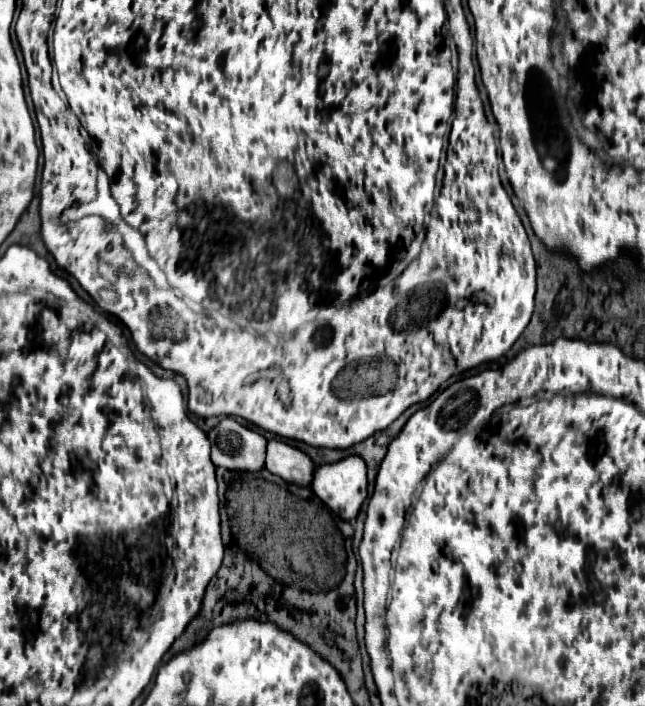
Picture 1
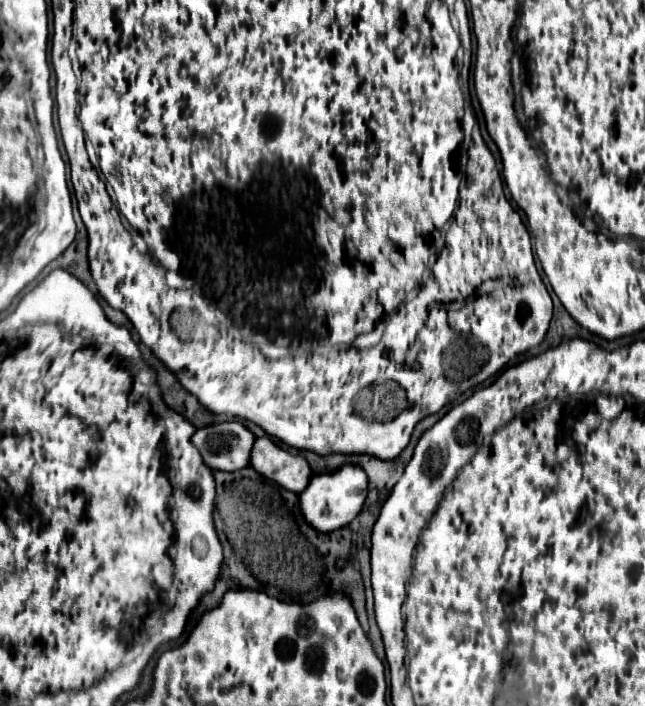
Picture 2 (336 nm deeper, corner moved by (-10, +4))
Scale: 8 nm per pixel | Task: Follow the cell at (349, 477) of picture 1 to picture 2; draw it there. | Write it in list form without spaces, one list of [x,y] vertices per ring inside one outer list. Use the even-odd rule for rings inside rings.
[[[344,464],[342,468],[330,474],[314,474],[308,488],[300,494],[302,514],[320,532],[332,532],[336,528],[342,528],[360,514],[362,504],[366,500],[366,488],[368,488],[368,478],[364,470],[354,464]]]

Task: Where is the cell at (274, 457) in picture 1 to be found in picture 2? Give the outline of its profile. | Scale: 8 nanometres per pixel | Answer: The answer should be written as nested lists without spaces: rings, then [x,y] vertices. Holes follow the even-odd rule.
[[[256,438],[250,464],[256,472],[278,482],[294,494],[300,494],[312,478],[312,470],[304,456],[288,454],[286,450],[278,448],[270,438]]]

